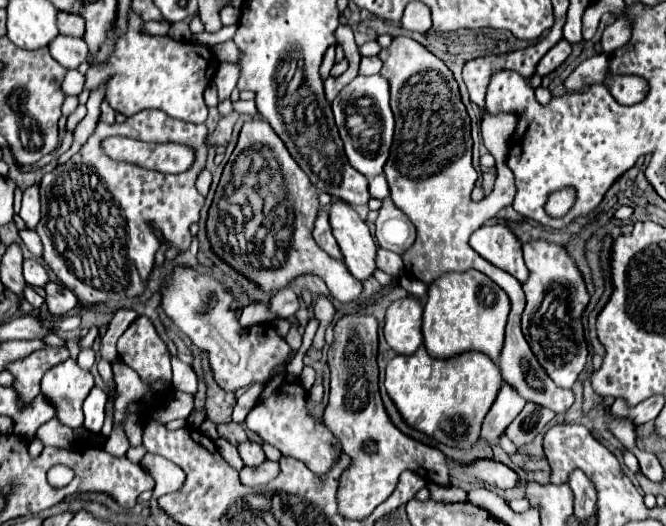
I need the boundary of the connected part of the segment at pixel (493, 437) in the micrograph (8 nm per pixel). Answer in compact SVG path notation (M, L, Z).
M504 384L500 388L500 394L498 394L494 406L490 408L490 412L484 418L482 438L486 442L498 444L500 436L506 432L506 426L510 426L510 422L520 414L524 404L526 404L526 400L518 398L518 392L512 386Z

